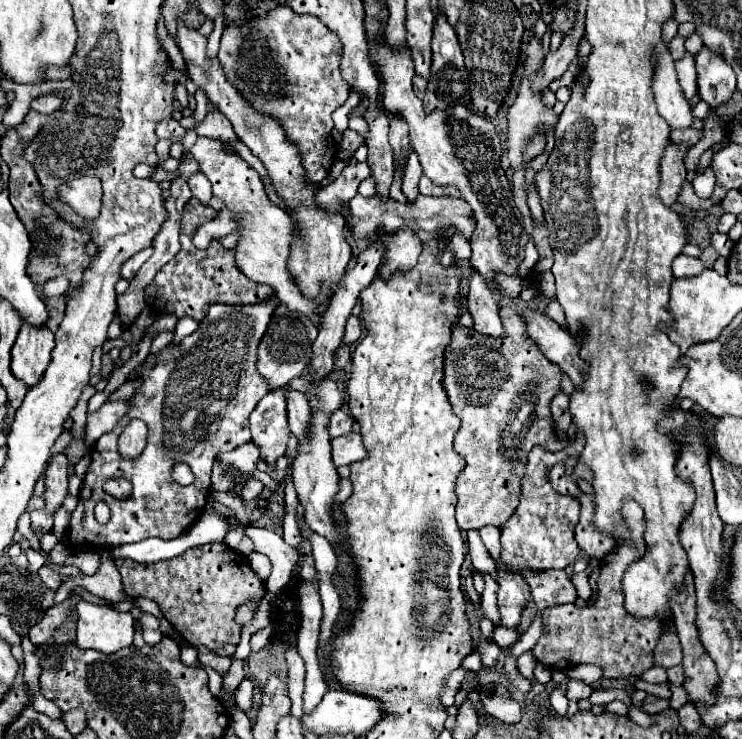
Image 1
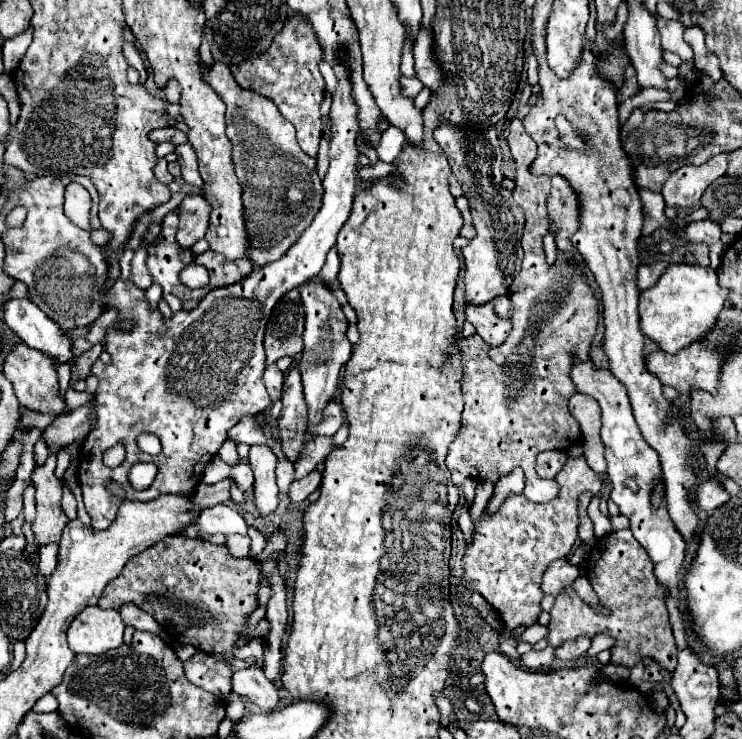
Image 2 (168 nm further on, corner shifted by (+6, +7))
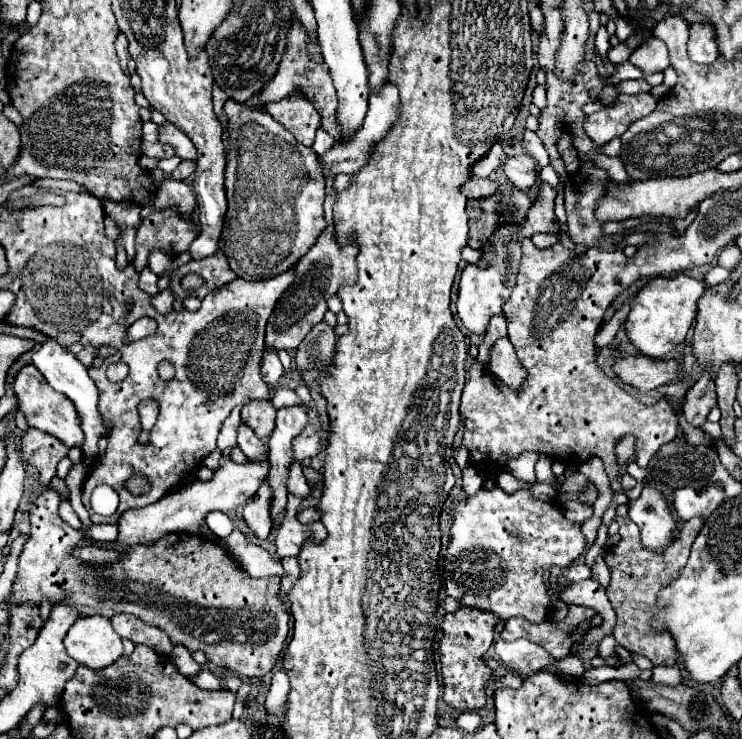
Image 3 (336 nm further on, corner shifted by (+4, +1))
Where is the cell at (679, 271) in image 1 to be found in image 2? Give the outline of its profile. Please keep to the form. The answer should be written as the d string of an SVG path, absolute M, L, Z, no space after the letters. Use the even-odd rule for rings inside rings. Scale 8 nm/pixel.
M657 261L655 265L641 265L637 273L637 285L641 289L649 289L657 283L657 277L663 275L663 271L669 267L667 261Z

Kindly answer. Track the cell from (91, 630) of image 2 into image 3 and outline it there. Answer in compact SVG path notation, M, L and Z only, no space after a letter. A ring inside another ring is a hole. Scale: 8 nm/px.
M101 615L77 619L65 637L65 649L79 665L91 669L105 669L123 653L121 637L111 627L111 621Z

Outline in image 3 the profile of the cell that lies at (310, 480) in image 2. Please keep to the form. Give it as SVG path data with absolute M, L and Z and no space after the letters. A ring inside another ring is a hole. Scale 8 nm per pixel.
M289 495L287 511L283 515L283 523L279 527L277 541L275 541L279 559L295 557L295 553L299 553L301 545L309 539L311 541L323 541L327 537L327 529L321 523L309 523L309 525L299 523L299 519L297 519L299 503L301 503L299 497Z

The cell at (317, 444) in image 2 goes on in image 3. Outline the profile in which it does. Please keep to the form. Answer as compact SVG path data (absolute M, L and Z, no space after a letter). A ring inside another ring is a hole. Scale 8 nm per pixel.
M293 463L289 469L289 479L287 479L287 491L297 495L299 499L307 499L311 495L309 487L307 487L307 479L301 471L301 463Z

